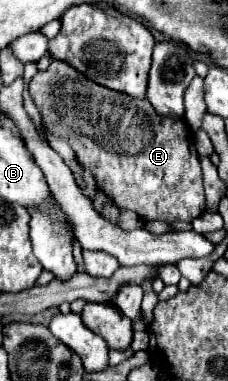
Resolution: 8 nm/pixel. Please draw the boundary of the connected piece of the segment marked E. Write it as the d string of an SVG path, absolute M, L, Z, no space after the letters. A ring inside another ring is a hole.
M52 61L48 71L36 73L30 81L30 95L48 123L48 129L70 143L76 159L82 167L88 167L96 175L96 181L108 197L122 209L134 211L144 221L192 221L204 211L204 187L200 159L192 143L192 133L182 119L164 119L156 115L146 99L132 99L130 95L104 89L98 83L82 77L68 63Z

